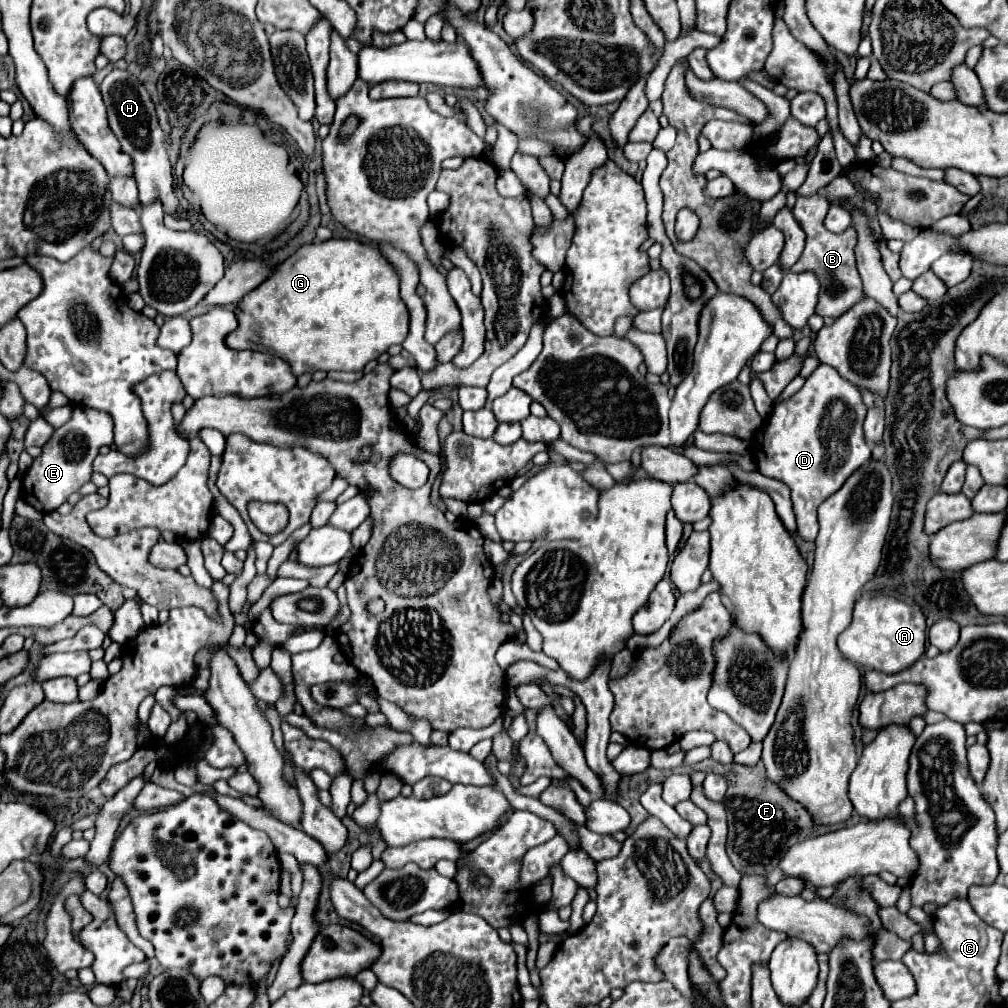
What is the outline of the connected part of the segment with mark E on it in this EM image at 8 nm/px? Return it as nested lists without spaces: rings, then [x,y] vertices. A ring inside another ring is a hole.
[[[75,408],[69,424],[55,430],[53,438],[43,446],[41,454],[33,460],[31,468],[23,474],[21,480],[21,498],[31,504],[37,512],[53,512],[67,498],[77,492],[83,484],[91,480],[93,460],[101,446],[113,444],[113,420],[109,414],[91,410],[91,408]]]

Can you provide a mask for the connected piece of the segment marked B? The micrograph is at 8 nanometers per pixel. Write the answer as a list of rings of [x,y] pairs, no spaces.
[[[811,196],[811,198],[797,198],[795,202],[795,220],[799,222],[799,226],[803,228],[803,232],[807,234],[807,244],[805,250],[799,258],[799,262],[791,268],[791,272],[813,272],[821,284],[821,292],[819,292],[819,304],[817,304],[817,314],[819,316],[831,316],[831,318],[839,318],[841,314],[845,314],[849,308],[853,308],[857,302],[861,302],[865,298],[863,292],[863,284],[857,272],[857,264],[855,264],[855,244],[857,244],[857,230],[851,228],[843,234],[833,234],[823,226],[825,214],[827,214],[827,200],[821,196]]]

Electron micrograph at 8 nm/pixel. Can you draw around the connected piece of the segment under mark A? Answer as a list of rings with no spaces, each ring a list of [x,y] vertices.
[[[879,592],[861,596],[855,602],[853,622],[845,632],[841,632],[839,648],[845,654],[845,658],[855,664],[885,674],[895,674],[903,668],[909,668],[925,654],[925,634],[925,616],[921,608],[913,602],[913,598],[897,598]]]

